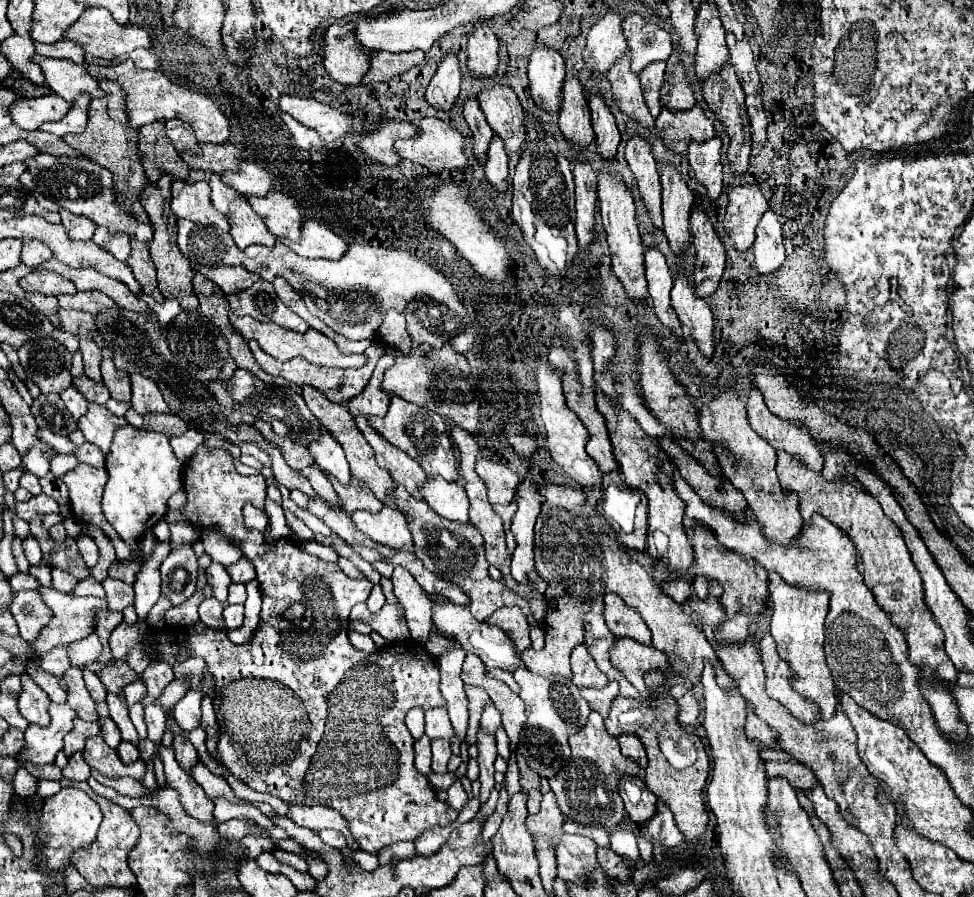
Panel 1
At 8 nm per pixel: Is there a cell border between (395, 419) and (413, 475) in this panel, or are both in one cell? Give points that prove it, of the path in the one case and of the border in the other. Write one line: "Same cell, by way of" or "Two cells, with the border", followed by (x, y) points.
Two cells, with the border (380, 436), (385, 441), (388, 441), (388, 444), (394, 445), (397, 449), (407, 453), (411, 459), (417, 461), (428, 477)

